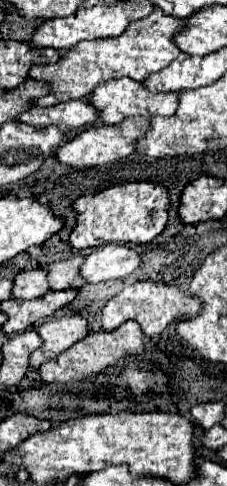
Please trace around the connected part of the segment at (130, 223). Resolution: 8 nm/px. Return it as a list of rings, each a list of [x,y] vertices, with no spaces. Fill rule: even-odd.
[[[129,182],[105,188],[93,196],[81,196],[73,202],[77,224],[69,236],[69,244],[75,250],[95,248],[109,242],[151,242],[167,224],[169,196],[167,190],[151,182]]]

